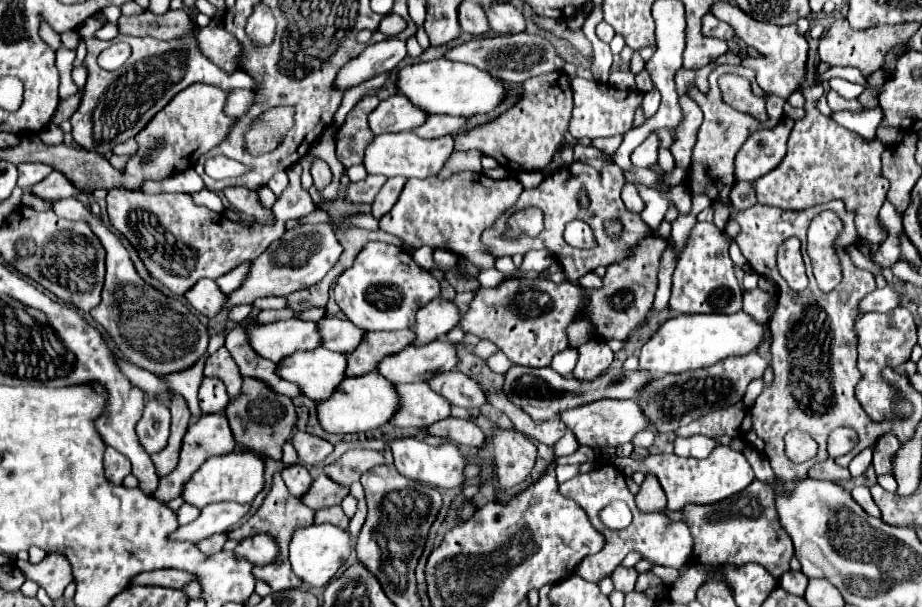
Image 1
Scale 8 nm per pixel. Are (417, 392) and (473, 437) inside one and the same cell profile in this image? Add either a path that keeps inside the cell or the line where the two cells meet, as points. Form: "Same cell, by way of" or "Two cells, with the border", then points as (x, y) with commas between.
Two cells, with the border (423, 430), (427, 426), (431, 426), (431, 424), (436, 424), (438, 421), (449, 418)

